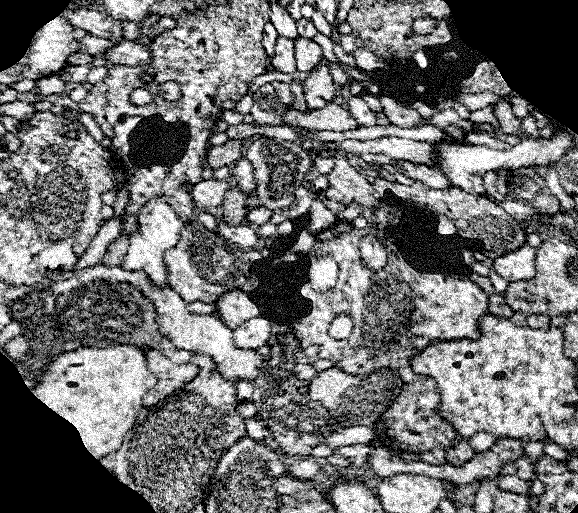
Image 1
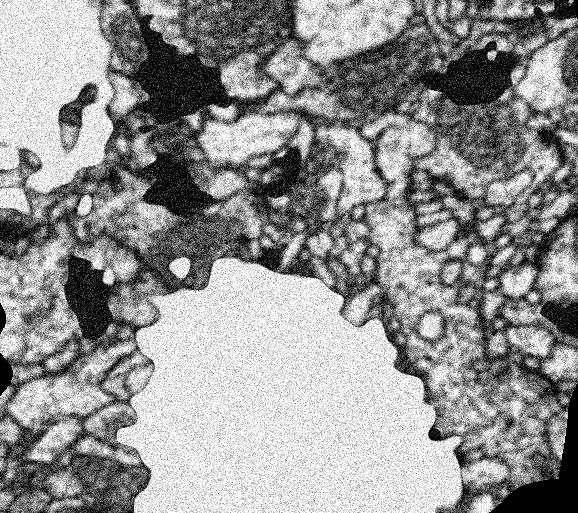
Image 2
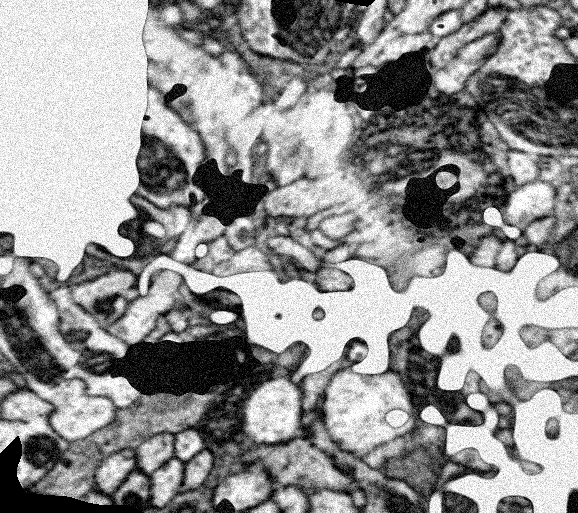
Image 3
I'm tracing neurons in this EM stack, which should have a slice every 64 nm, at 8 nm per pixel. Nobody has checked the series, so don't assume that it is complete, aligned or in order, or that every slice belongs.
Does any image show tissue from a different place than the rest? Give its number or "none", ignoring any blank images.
3

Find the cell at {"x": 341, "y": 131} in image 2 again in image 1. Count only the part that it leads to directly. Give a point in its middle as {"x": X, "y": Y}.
{"x": 206, "y": 263}

